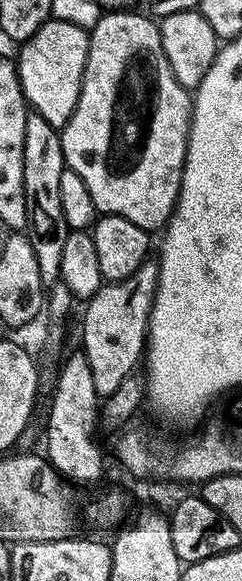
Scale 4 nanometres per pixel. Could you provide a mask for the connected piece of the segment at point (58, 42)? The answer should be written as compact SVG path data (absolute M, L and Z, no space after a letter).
M49 20L19 47L18 69L24 101L40 113L46 124L63 128L78 104L88 59L88 35L89 31L78 24Z

